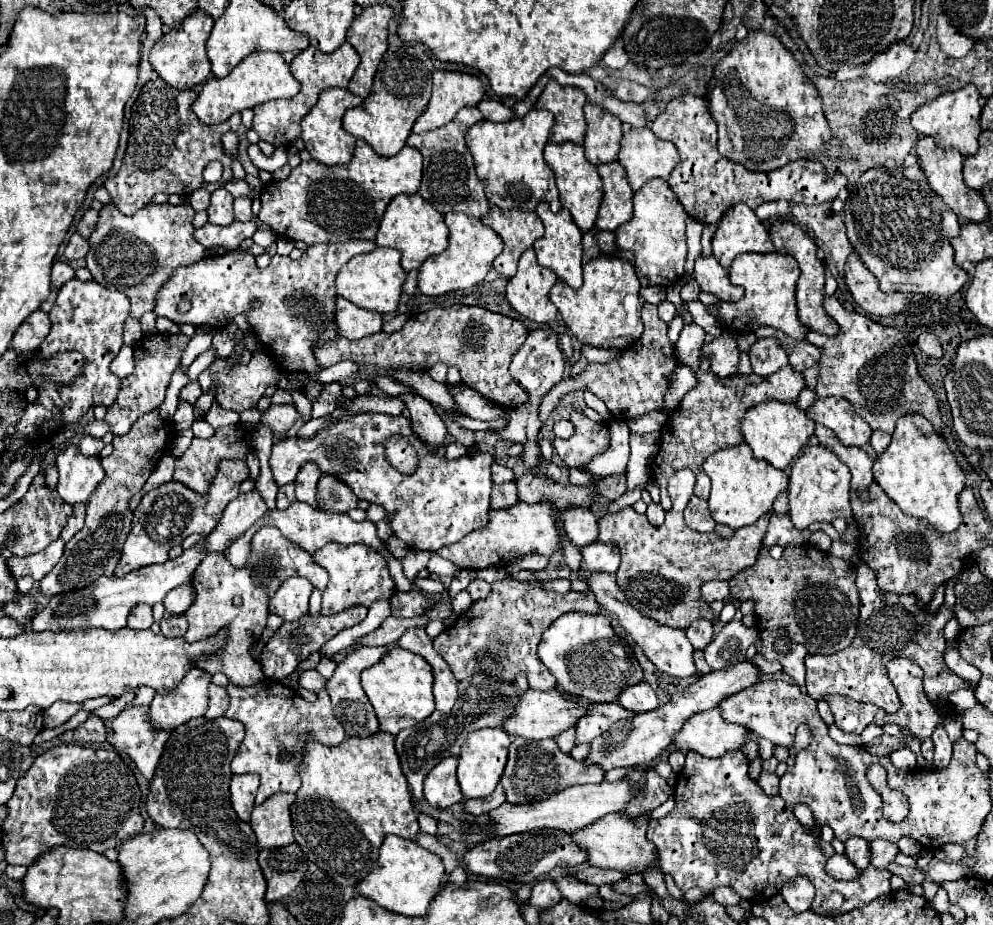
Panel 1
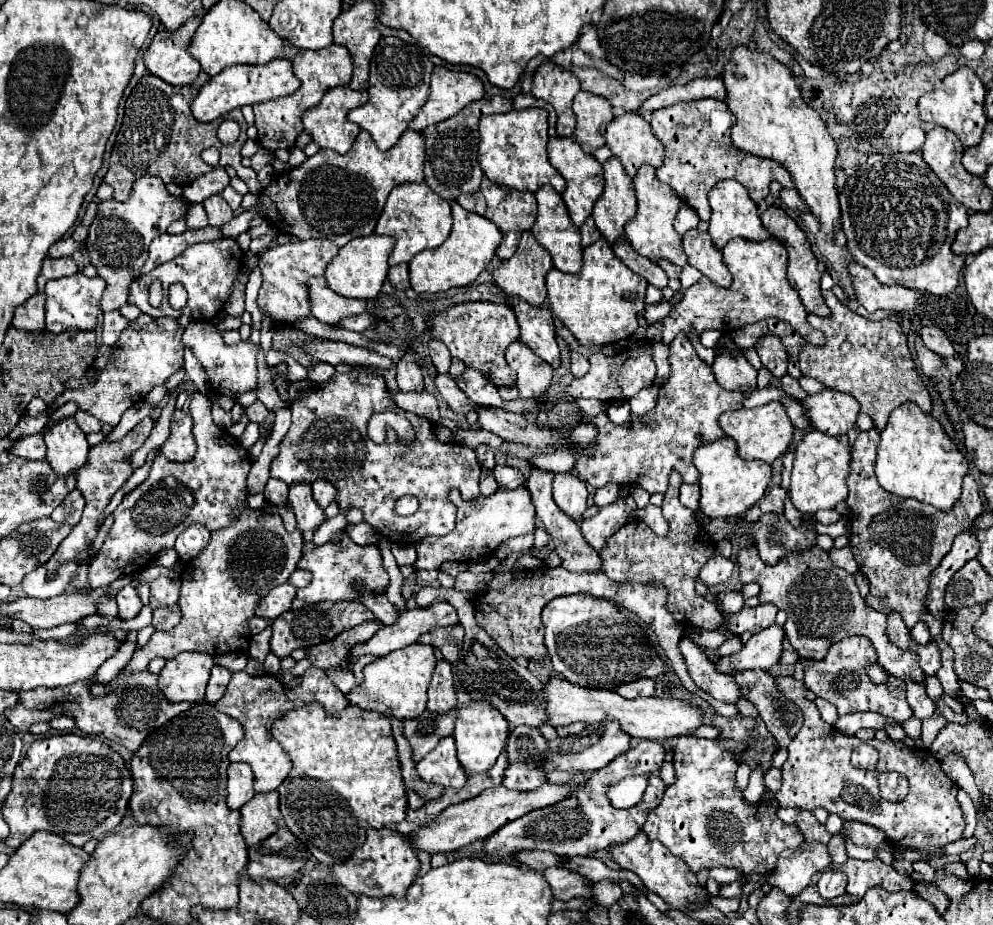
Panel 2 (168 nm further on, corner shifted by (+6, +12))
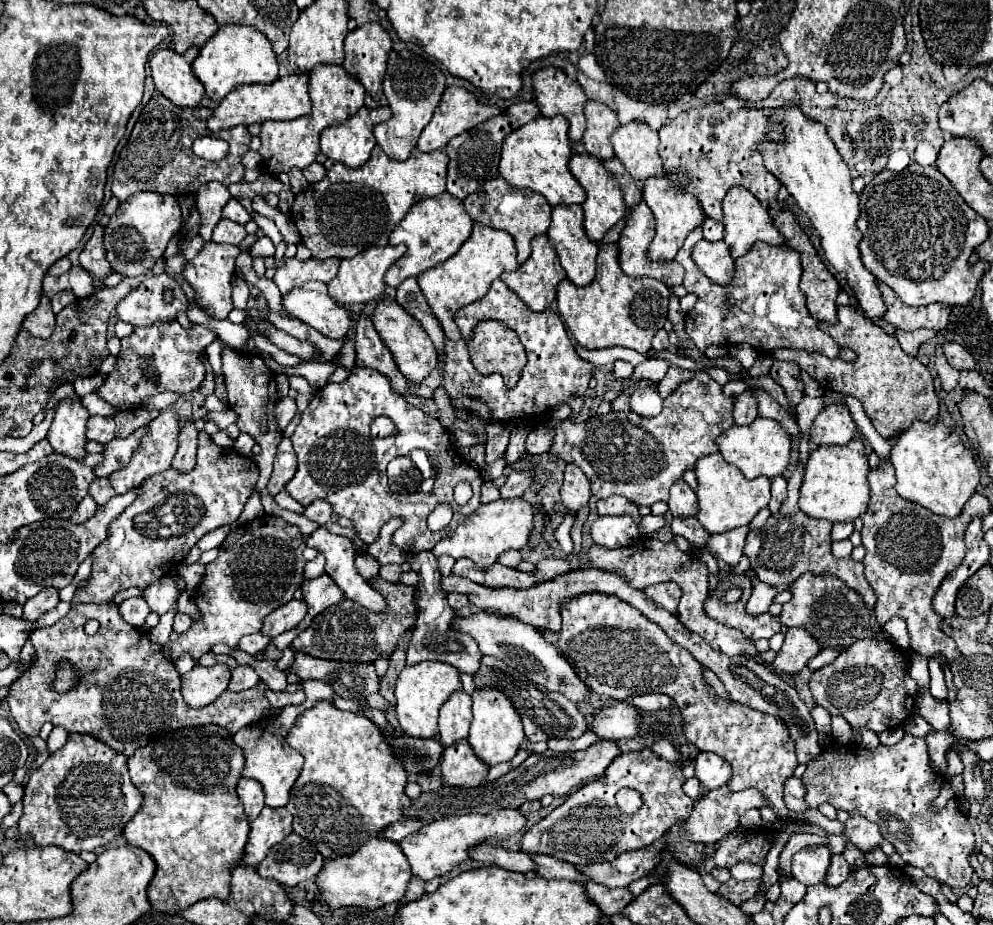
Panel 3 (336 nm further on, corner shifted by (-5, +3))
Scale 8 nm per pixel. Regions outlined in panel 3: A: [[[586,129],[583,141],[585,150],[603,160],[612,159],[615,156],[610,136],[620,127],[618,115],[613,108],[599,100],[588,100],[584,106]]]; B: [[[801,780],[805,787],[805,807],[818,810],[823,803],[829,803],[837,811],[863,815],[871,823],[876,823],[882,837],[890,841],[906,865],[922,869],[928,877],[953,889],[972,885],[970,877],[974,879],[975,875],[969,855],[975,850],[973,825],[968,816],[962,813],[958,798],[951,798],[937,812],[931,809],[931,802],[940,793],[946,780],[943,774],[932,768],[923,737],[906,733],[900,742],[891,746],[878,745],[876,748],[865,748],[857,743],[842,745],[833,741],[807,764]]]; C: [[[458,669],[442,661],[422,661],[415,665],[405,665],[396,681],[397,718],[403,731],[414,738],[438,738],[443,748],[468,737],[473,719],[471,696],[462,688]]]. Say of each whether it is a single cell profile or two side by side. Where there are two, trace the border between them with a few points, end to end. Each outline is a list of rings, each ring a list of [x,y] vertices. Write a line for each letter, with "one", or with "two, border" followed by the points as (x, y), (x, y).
A: one
B: one
C: two, border (461, 688), (458, 688), (438, 709), (438, 737)

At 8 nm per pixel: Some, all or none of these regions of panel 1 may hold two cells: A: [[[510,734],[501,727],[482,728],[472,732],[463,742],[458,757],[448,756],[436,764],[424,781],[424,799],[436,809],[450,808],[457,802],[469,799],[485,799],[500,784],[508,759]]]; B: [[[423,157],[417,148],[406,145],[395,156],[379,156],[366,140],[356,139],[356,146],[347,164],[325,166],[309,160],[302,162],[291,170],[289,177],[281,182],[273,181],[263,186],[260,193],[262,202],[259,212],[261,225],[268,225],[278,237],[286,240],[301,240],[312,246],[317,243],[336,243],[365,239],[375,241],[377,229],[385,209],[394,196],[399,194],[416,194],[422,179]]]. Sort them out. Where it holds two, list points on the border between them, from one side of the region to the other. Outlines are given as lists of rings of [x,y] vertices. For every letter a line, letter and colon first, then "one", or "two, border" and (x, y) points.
A: two, border (458, 757), (455, 776), (464, 800)
B: one

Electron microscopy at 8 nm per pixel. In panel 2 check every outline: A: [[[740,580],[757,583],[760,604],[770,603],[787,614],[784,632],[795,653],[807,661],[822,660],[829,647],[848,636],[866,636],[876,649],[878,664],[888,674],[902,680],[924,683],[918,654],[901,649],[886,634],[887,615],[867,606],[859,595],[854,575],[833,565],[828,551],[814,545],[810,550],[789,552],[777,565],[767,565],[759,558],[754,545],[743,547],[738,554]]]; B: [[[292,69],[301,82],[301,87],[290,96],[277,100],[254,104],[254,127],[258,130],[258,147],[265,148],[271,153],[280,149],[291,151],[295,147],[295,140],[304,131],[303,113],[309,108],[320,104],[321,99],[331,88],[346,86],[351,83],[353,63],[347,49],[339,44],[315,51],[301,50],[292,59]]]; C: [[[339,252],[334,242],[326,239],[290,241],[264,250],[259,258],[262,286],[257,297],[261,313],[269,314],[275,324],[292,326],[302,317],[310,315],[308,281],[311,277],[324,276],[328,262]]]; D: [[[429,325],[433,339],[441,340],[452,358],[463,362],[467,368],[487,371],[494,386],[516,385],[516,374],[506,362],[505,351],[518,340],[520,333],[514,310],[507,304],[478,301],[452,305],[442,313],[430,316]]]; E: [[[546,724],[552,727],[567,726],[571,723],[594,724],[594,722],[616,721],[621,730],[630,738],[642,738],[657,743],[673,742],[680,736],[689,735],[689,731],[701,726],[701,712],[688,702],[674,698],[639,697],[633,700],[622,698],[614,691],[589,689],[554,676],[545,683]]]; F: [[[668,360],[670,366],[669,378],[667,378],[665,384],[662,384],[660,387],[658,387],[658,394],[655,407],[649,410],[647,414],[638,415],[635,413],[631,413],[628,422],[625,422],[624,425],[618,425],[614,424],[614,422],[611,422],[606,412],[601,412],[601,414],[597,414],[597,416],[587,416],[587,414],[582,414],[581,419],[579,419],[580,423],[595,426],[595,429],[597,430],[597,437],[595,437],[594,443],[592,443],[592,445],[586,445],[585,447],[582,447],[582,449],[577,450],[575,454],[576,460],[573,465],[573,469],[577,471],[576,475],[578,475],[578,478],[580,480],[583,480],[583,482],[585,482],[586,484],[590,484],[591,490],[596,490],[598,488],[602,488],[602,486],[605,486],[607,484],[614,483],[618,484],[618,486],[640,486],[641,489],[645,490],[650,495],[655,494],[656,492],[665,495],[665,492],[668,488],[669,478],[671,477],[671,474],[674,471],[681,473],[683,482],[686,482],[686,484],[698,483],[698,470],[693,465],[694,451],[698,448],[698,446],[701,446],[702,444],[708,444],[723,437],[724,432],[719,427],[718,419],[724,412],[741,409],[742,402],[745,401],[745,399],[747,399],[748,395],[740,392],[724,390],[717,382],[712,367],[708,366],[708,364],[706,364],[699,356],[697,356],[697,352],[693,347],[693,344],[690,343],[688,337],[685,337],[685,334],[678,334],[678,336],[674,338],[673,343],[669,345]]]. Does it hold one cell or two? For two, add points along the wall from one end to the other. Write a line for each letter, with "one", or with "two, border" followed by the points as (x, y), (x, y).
A: one
B: one
C: one
D: one
E: one
F: one

